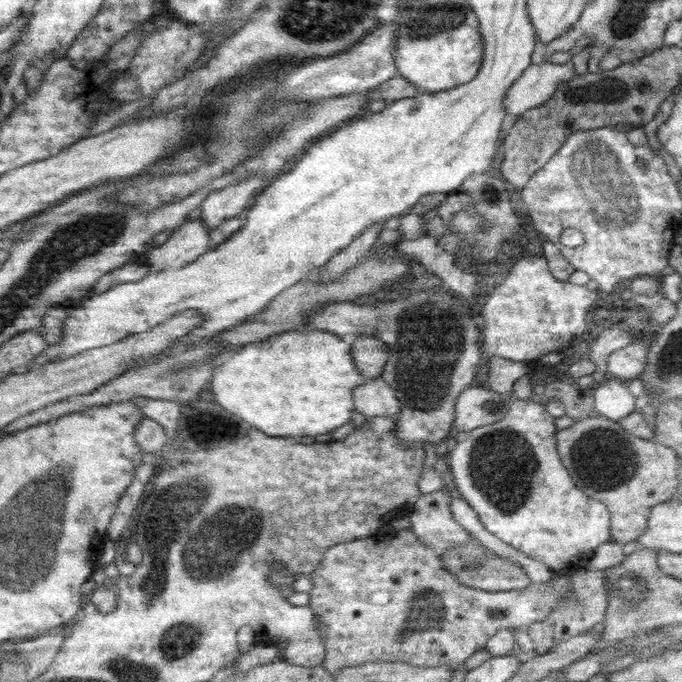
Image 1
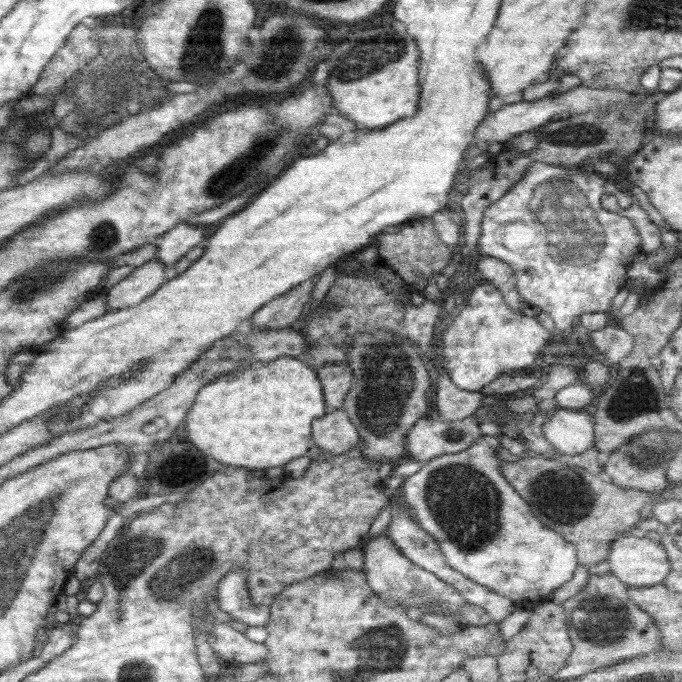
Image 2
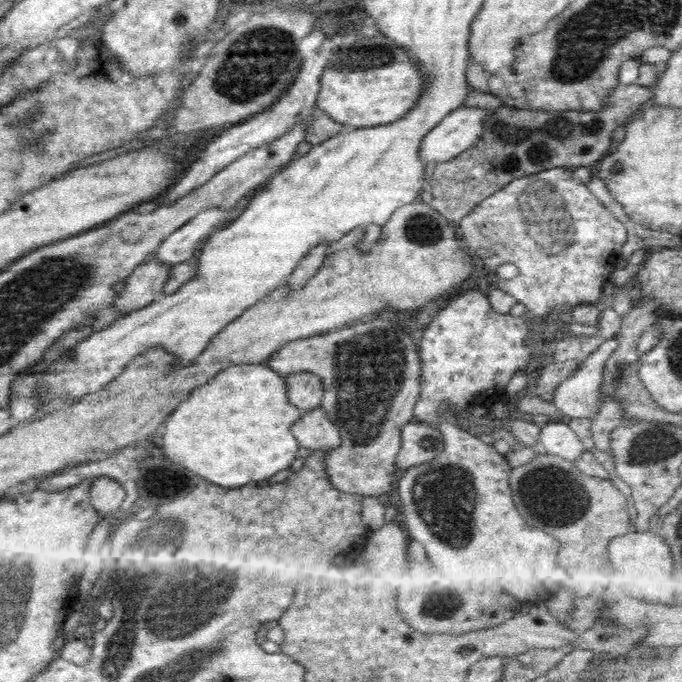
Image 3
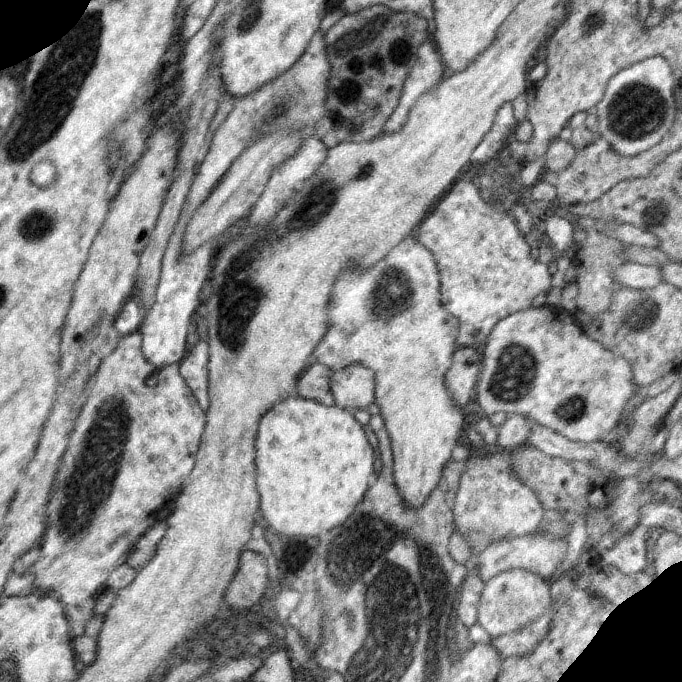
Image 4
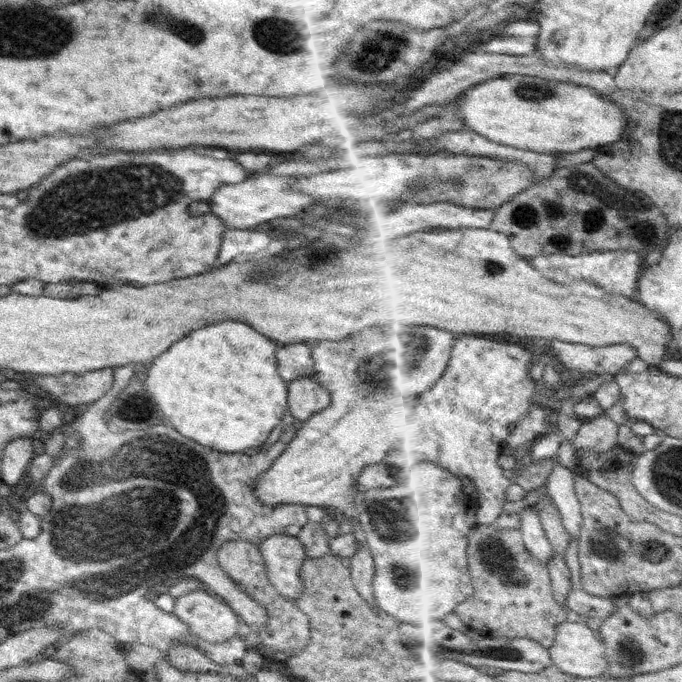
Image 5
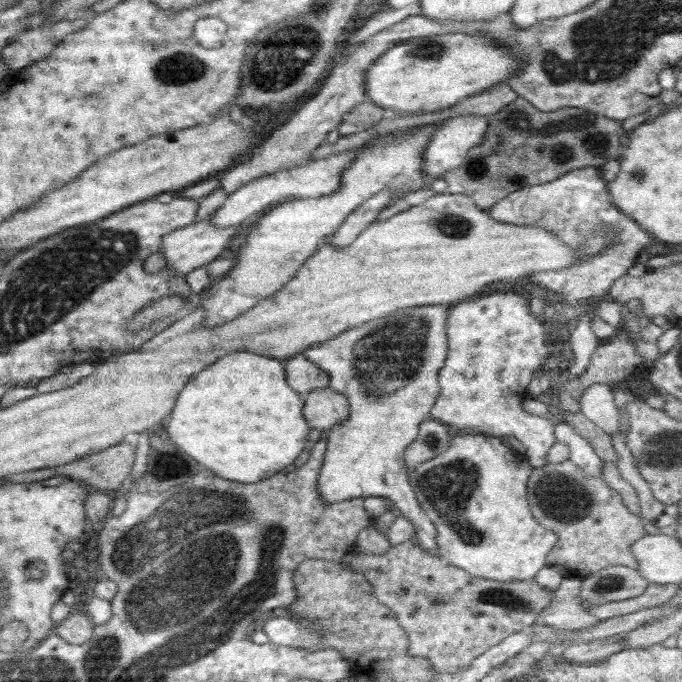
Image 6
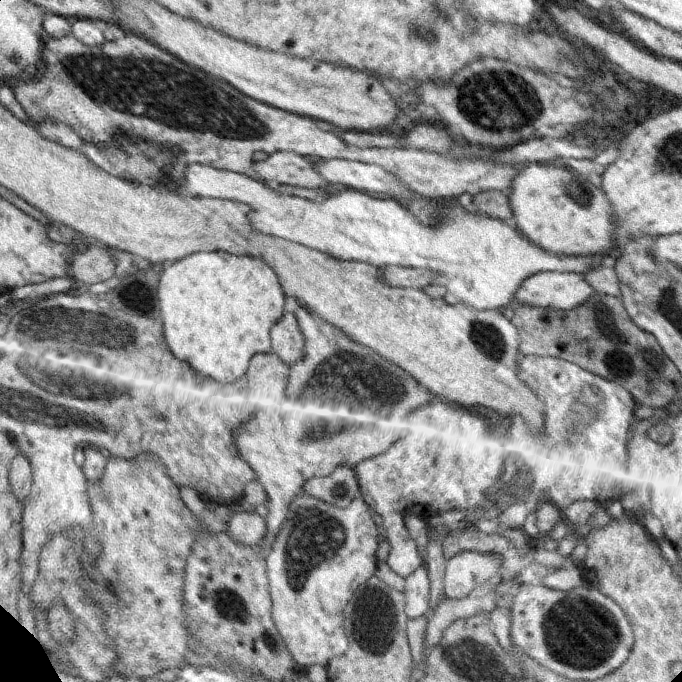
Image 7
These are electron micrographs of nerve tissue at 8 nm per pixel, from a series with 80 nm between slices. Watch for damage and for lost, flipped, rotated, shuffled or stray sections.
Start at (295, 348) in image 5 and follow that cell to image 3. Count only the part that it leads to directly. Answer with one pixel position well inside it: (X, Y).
(307, 391)

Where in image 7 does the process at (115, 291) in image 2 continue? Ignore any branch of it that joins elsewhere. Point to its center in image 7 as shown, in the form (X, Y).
(286, 168)

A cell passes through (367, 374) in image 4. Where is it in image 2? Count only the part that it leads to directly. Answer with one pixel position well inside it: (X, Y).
(335, 433)

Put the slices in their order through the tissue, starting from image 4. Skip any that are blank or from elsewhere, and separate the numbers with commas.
4, 5, 6, 7, 3, 1, 2

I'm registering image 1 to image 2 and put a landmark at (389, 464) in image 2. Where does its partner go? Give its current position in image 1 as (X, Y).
(435, 435)

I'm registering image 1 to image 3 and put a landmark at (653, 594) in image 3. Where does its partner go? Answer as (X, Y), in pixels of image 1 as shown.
(678, 572)

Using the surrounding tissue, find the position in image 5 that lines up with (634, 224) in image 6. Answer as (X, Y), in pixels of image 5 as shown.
(655, 321)

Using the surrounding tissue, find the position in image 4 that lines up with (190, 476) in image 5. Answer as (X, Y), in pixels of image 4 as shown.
(376, 540)

